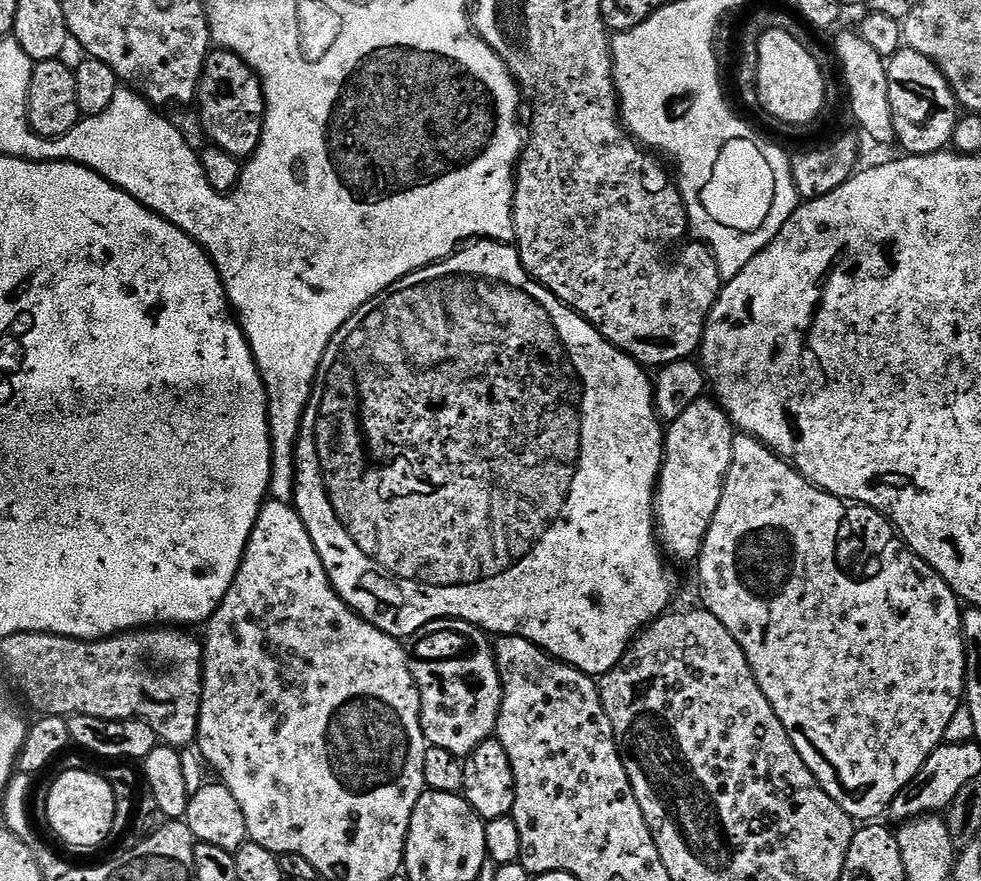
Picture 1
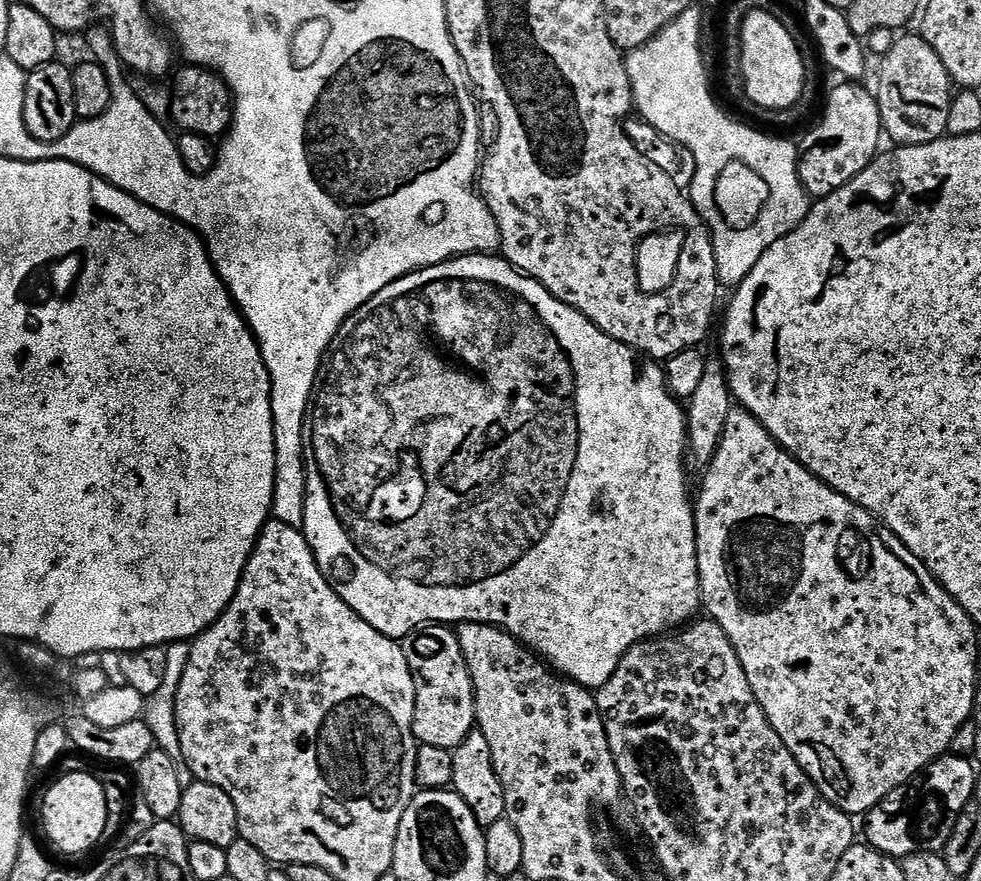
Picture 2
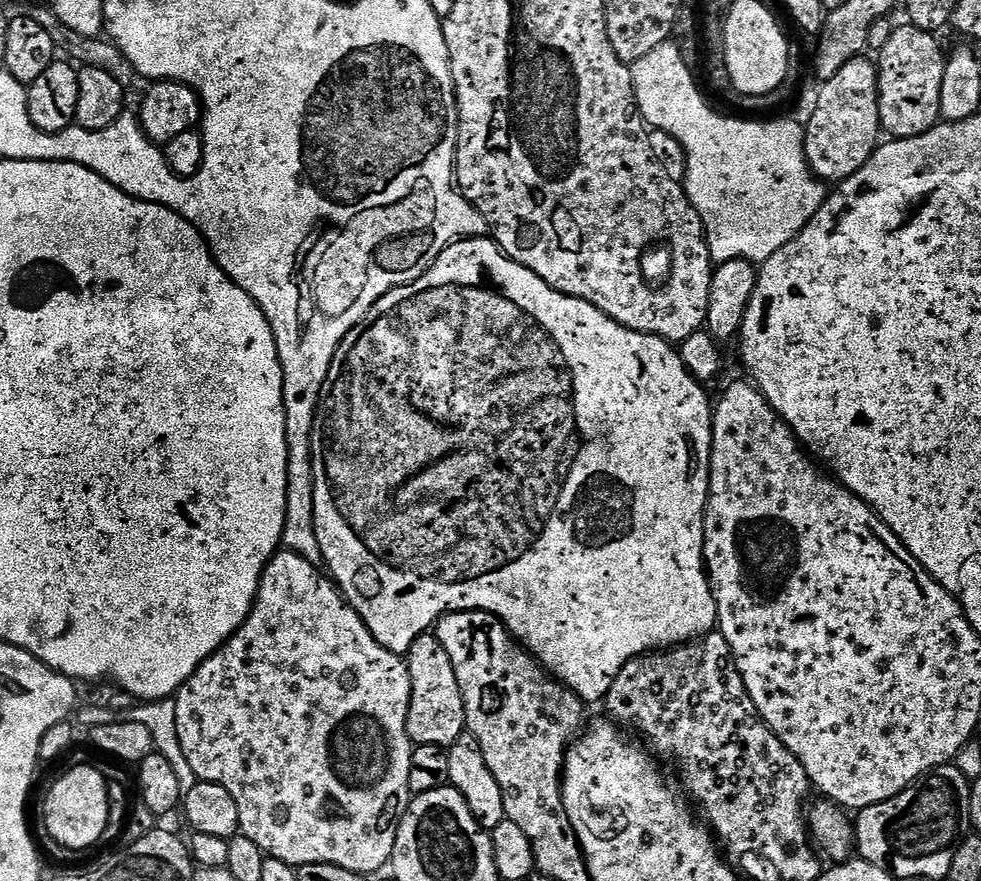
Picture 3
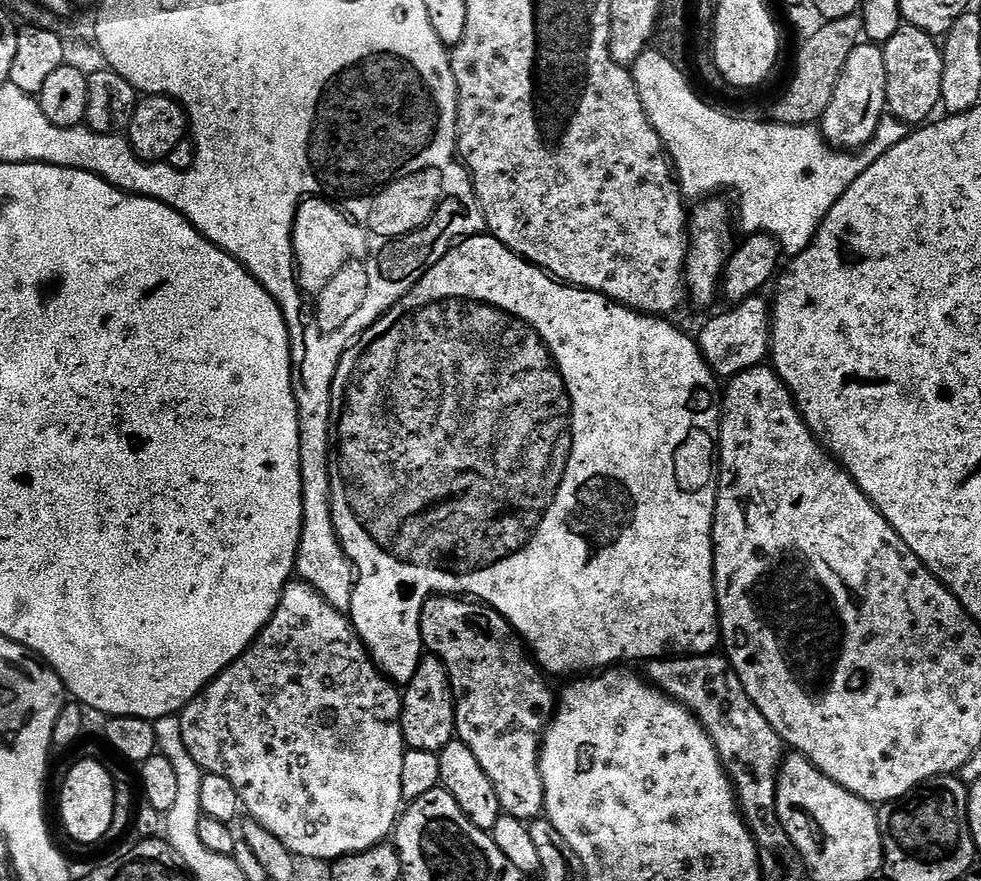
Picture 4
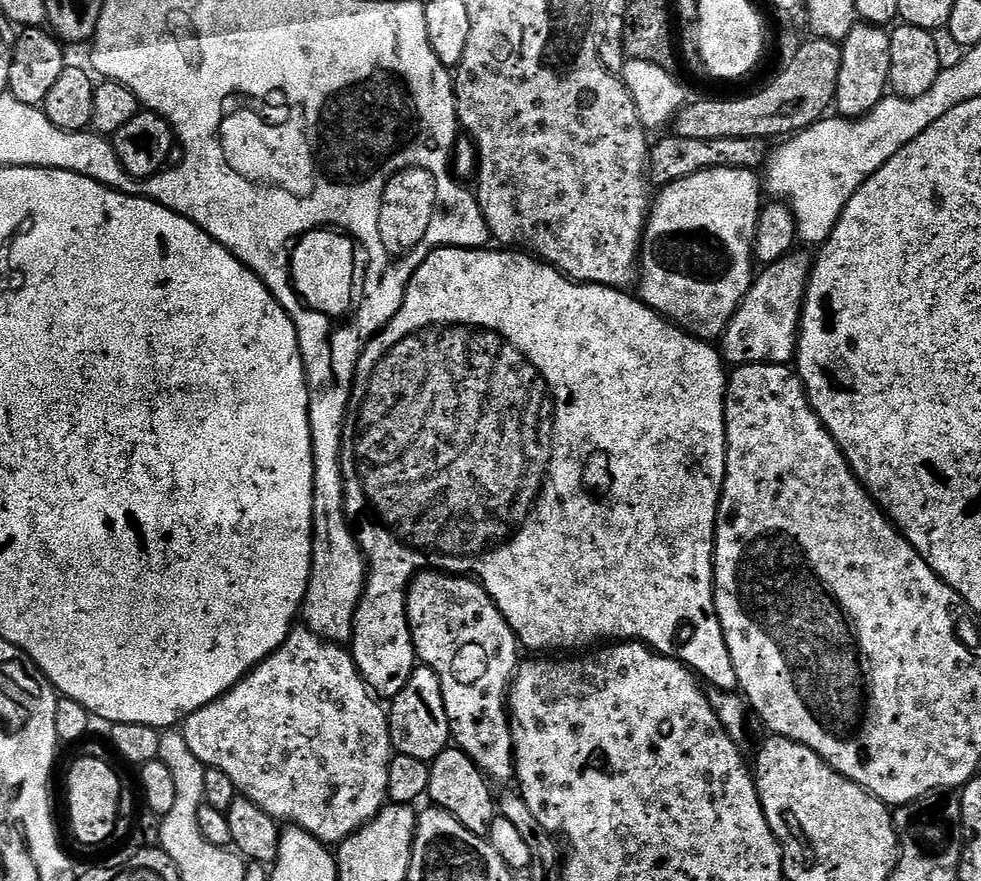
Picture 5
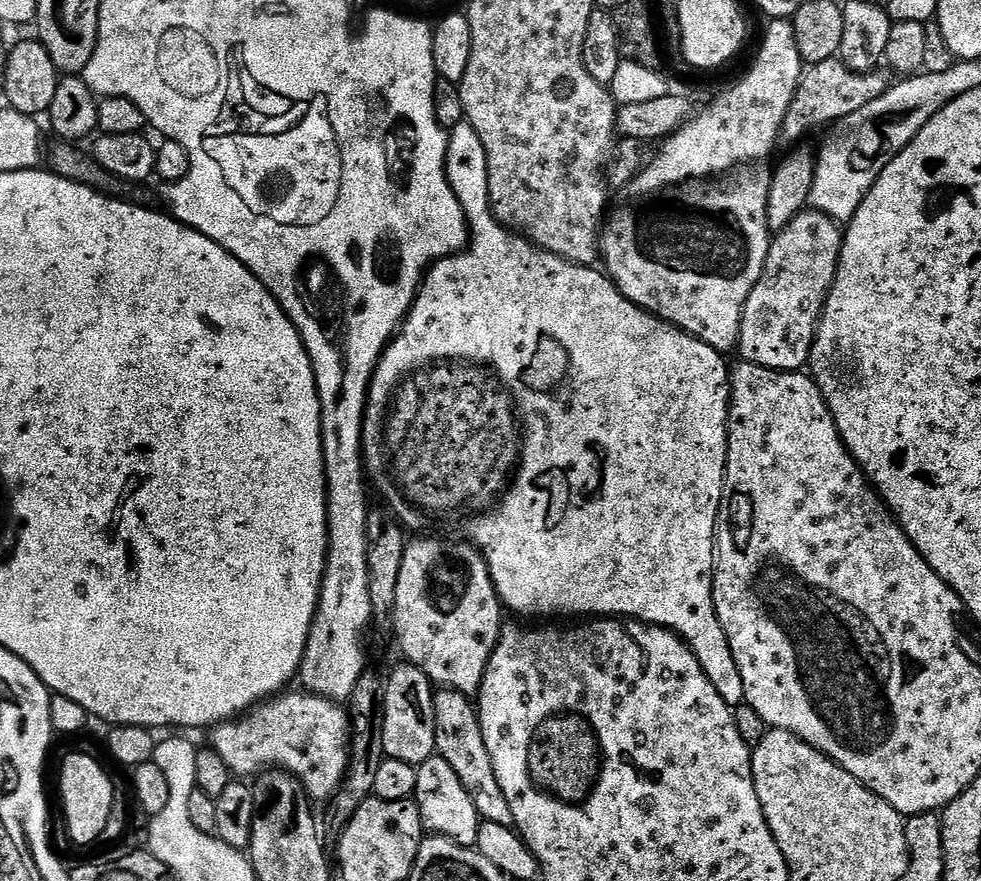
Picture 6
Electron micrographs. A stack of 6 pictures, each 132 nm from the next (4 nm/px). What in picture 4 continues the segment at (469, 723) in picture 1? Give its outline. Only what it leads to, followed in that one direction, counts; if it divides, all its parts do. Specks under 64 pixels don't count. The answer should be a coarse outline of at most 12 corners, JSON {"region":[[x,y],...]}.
{"region":[[425,655],[403,689],[408,748],[437,754],[457,735],[446,666]]}

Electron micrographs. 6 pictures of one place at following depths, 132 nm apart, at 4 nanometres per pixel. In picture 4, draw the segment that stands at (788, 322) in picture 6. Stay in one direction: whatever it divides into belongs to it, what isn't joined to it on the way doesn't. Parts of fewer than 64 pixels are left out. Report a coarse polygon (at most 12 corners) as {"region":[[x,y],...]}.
{"region":[[757,294],[713,318],[700,353],[720,378],[765,363],[769,301]]}

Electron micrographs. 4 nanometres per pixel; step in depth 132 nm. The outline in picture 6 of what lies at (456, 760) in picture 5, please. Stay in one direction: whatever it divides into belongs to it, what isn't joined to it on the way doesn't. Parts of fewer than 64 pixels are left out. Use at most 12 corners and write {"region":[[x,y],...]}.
{"region":[[418,765],[414,802],[433,836],[473,847],[482,823],[454,766]]}

